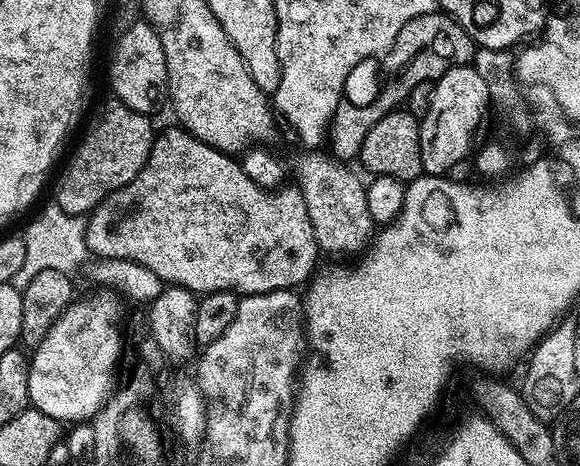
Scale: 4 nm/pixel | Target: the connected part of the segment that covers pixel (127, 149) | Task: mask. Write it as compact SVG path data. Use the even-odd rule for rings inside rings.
M114 98L108 100L103 117L80 142L55 184L53 203L70 216L87 216L109 194L133 182L147 165L151 147L155 145L157 132L151 129L152 117L148 113L133 110Z

